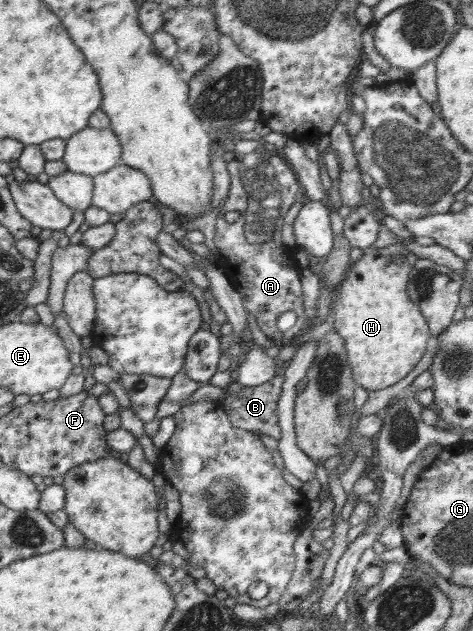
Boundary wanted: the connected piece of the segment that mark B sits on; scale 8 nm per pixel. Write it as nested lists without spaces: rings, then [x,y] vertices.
[[[276,374],[264,384],[242,387],[238,394],[227,392],[220,401],[230,424],[255,435],[266,434],[276,442],[280,440],[276,409],[283,382],[284,377]]]

